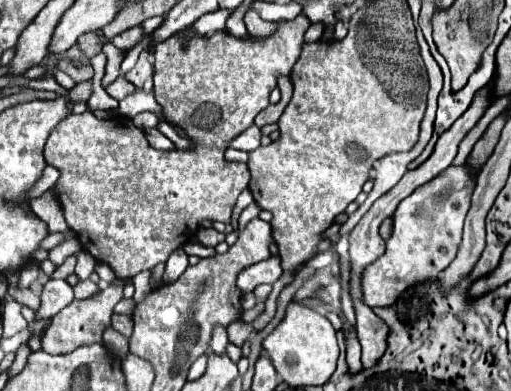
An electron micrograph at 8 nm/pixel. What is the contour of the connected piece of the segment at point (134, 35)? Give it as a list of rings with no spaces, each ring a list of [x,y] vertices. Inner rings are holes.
[[[135,26],[135,28],[129,28],[129,30],[121,32],[119,36],[115,36],[115,38],[113,38],[113,44],[123,50],[123,48],[129,48],[127,44],[137,44],[137,42],[141,42],[143,36],[145,36],[143,26]]]

